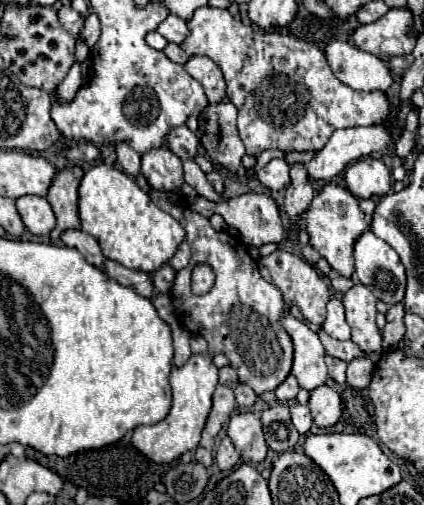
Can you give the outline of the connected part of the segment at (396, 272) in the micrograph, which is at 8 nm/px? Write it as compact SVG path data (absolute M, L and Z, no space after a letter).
M366 230L358 236L358 240L354 242L354 262L356 262L356 278L366 284L366 288L370 288L370 292L386 302L386 304L398 304L404 298L404 290L406 290L406 272L404 266L396 254L396 250L386 244L384 240L380 240L372 230Z

